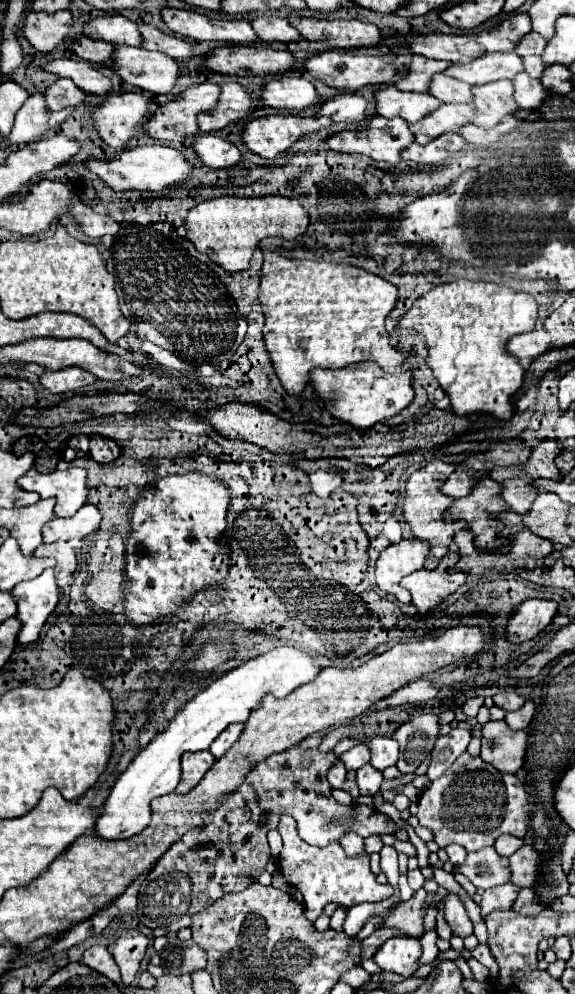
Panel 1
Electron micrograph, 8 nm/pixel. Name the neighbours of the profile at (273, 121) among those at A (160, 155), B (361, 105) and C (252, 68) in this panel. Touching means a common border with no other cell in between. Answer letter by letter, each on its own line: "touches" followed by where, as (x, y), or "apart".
A: apart
B: touches (326, 117)
C: apart

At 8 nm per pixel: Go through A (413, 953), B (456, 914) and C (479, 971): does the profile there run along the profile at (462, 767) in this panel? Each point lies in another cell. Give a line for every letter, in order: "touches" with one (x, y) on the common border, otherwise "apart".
A: apart
B: apart
C: apart

